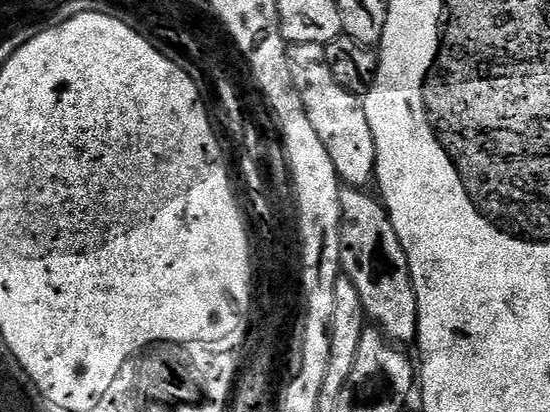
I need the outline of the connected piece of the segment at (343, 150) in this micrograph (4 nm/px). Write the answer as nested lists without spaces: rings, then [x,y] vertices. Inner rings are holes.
[[[290,44],[289,66],[295,87],[303,99],[307,119],[311,119],[311,125],[315,131],[319,131],[319,139],[323,139],[327,153],[331,155],[331,163],[335,163],[342,182],[349,187],[368,186],[368,181],[372,182],[375,177],[377,148],[371,135],[371,123],[367,123],[362,98],[344,89],[335,79],[324,45]]]

